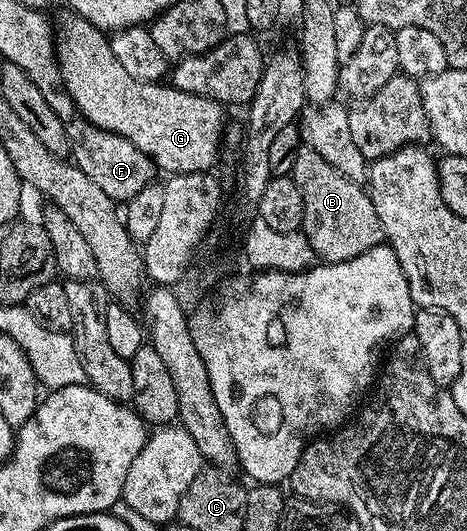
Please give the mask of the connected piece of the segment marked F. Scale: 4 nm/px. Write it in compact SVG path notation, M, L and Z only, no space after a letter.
M80 116L66 119L64 128L67 150L73 153L72 161L92 182L99 184L99 188L103 188L103 192L107 192L109 198L124 204L131 196L135 196L135 192L139 192L154 181L153 161L143 152L139 152L139 148L135 148L135 144L131 144L127 139L100 130Z

